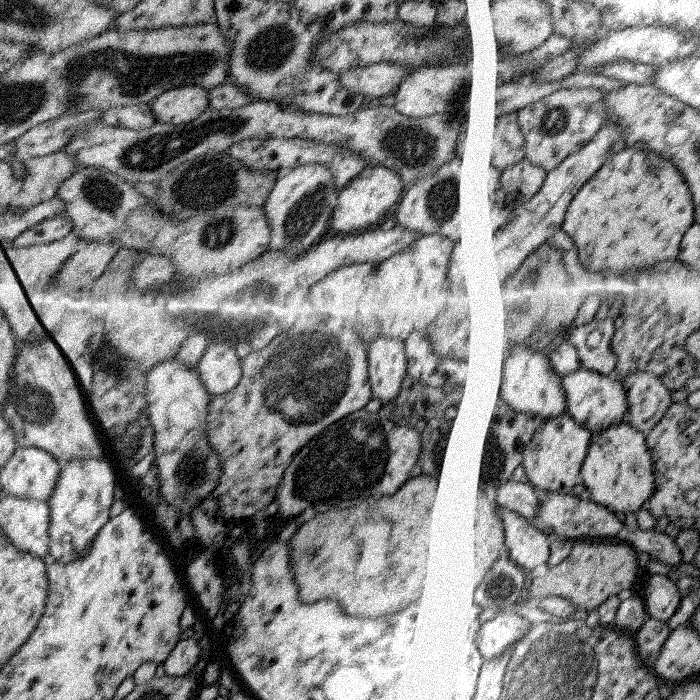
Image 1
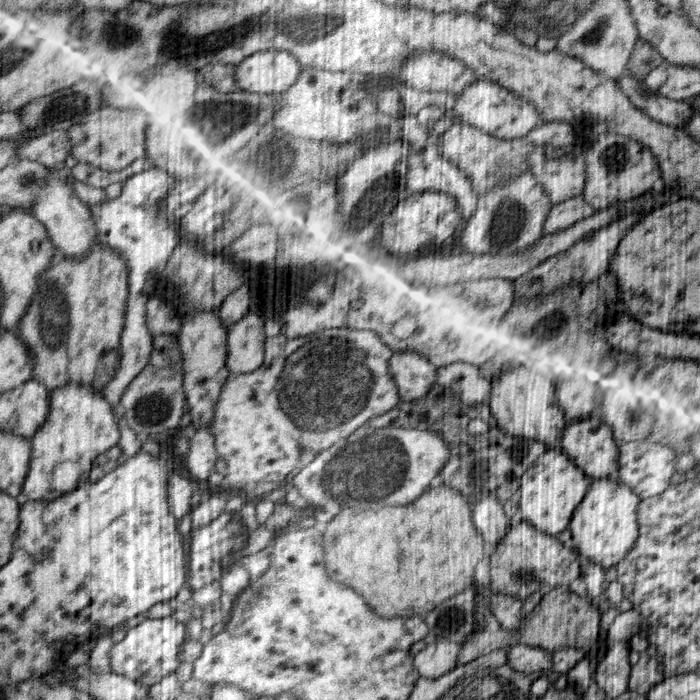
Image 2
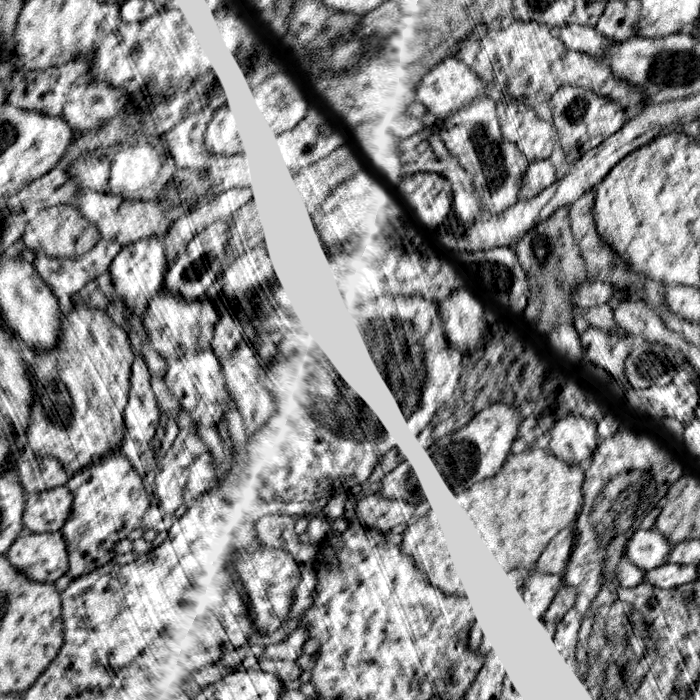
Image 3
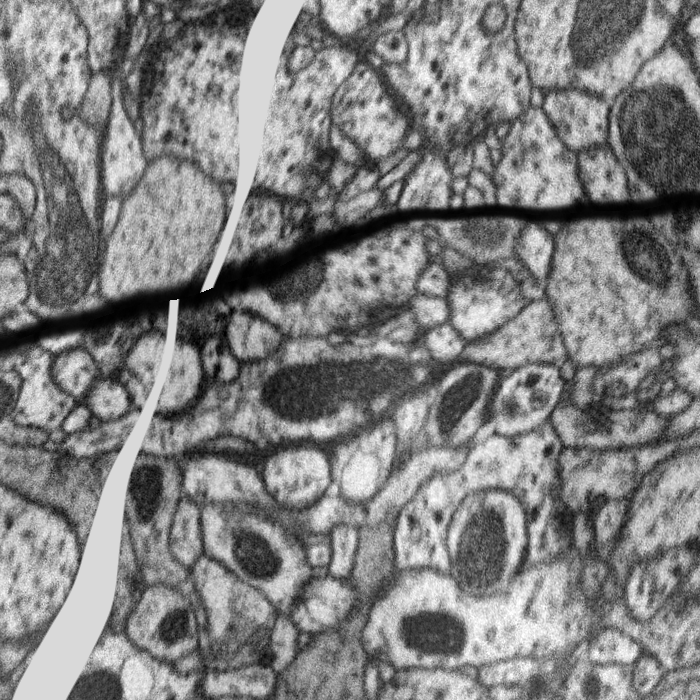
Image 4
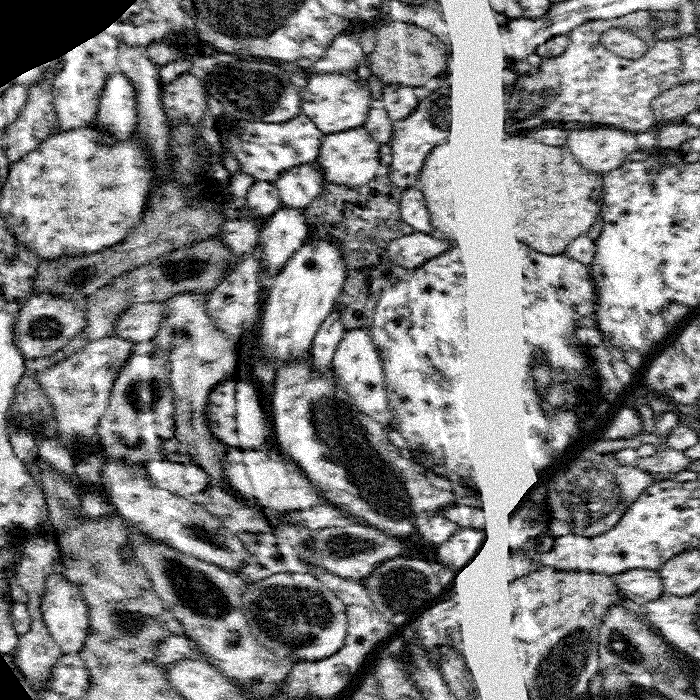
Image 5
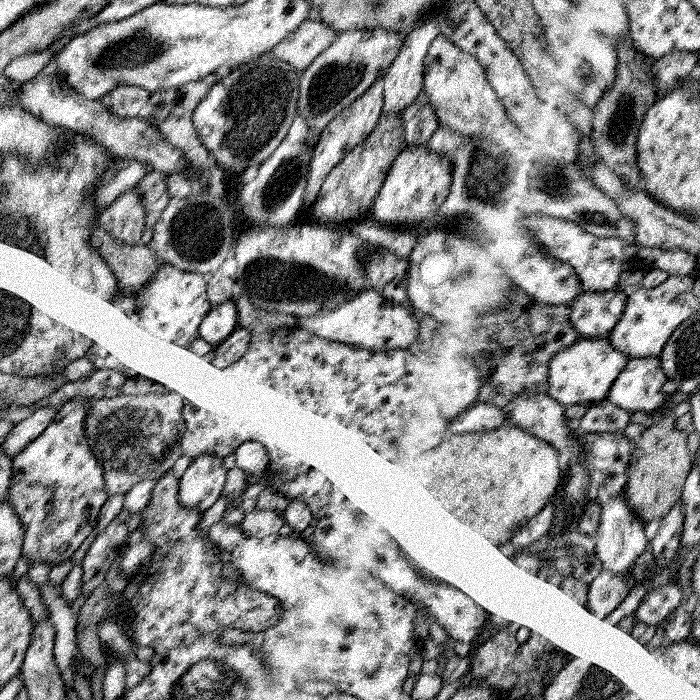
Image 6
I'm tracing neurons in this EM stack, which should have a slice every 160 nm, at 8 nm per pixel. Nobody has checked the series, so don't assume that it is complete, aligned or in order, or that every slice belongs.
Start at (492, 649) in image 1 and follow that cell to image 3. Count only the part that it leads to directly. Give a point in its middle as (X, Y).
(541, 590)

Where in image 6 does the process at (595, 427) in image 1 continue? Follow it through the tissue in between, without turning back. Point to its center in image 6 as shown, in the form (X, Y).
(596, 312)

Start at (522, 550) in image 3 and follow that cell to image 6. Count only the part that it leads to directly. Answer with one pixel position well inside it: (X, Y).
(480, 487)

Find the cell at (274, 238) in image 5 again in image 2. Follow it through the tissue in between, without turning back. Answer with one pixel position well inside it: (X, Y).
(576, 397)

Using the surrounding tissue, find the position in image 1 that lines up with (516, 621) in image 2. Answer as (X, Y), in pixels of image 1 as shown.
(552, 569)

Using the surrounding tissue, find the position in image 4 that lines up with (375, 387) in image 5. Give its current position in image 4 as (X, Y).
(288, 335)

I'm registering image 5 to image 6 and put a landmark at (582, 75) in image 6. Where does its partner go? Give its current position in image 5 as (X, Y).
(43, 334)

